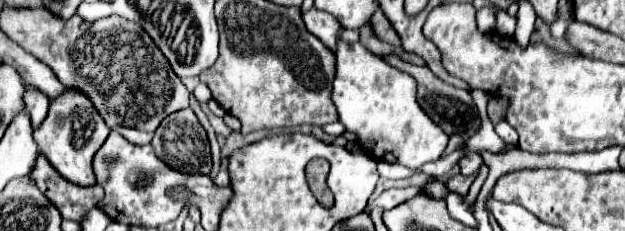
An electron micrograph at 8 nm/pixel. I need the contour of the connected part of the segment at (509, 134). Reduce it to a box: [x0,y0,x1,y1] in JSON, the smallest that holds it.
[496,121,518,147]

